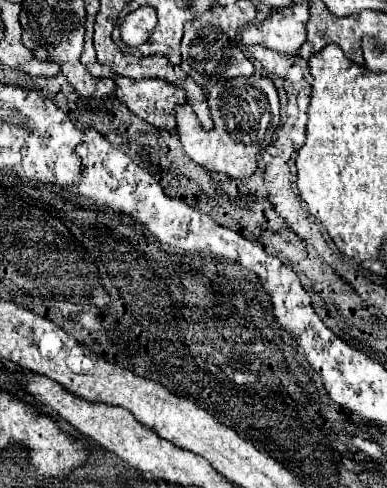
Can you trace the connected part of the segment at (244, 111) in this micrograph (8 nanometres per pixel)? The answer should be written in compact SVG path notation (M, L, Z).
M255 72L249 78L225 80L223 84L207 86L209 108L215 118L215 128L205 132L191 106L177 108L177 134L185 154L199 166L227 174L229 178L249 178L257 168L257 154L271 144L271 136L279 126L279 98L271 78Z

